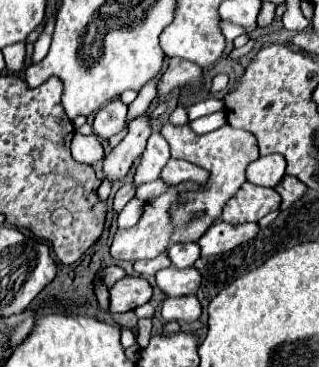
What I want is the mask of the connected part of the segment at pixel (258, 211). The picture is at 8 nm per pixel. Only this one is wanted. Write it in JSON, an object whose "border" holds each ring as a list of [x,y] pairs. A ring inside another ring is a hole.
{"border":[[[244,182],[242,188],[226,202],[222,210],[222,220],[228,224],[258,222],[262,216],[278,208],[280,208],[280,196],[274,188]]]}

